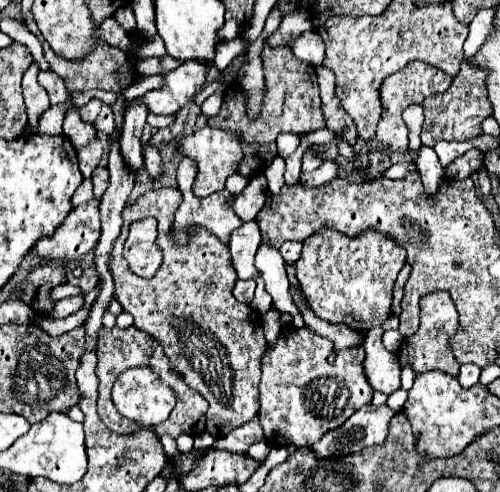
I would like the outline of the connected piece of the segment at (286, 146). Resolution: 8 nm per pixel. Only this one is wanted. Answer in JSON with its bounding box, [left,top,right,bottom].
[276,134,300,159]

